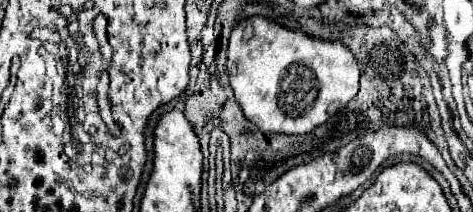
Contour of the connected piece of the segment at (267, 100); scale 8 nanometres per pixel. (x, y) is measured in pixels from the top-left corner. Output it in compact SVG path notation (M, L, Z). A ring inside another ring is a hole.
M263 16L245 18L233 28L227 46L227 72L245 116L263 132L307 134L315 126L327 122L331 114L345 108L345 104L359 92L359 64L343 42L327 42L301 30L289 30ZM245 26L253 26L253 36L249 40L243 38Z

